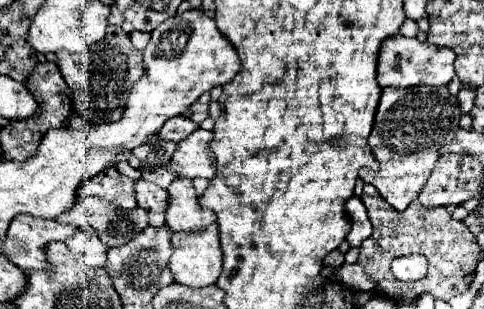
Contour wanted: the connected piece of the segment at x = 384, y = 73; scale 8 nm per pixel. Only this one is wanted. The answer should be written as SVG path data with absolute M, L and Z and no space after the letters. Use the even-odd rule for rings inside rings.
M394 36L384 42L380 56L378 56L378 84L382 88L394 86L394 88L404 88L404 86L442 86L448 84L454 78L454 58L456 54L450 48L440 48L432 46L428 42L418 42L416 38L406 38L406 36Z

